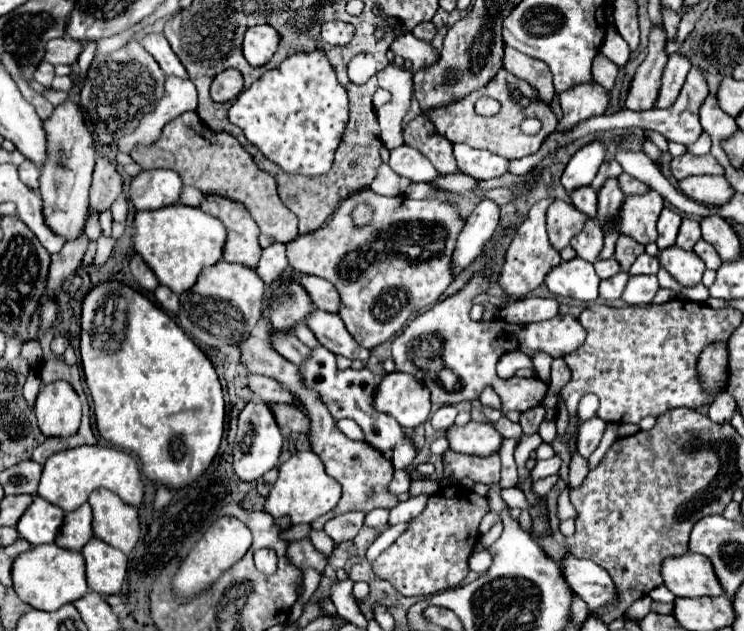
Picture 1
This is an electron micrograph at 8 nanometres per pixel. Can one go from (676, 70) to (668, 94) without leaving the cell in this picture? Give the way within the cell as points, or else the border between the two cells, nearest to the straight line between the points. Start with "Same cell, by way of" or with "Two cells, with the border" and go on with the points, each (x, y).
Same cell, by way of (669, 75), (667, 92)

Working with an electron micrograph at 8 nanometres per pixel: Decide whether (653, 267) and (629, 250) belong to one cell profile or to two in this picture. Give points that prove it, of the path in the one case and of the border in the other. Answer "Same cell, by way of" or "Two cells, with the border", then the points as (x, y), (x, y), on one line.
Two cells, with the border (628, 272), (633, 263), (635, 263), (636, 259), (645, 252)

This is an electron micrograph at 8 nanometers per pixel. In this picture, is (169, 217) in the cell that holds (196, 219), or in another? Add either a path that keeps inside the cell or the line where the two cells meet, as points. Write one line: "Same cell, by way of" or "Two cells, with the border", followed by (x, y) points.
Same cell, by way of (184, 217)

